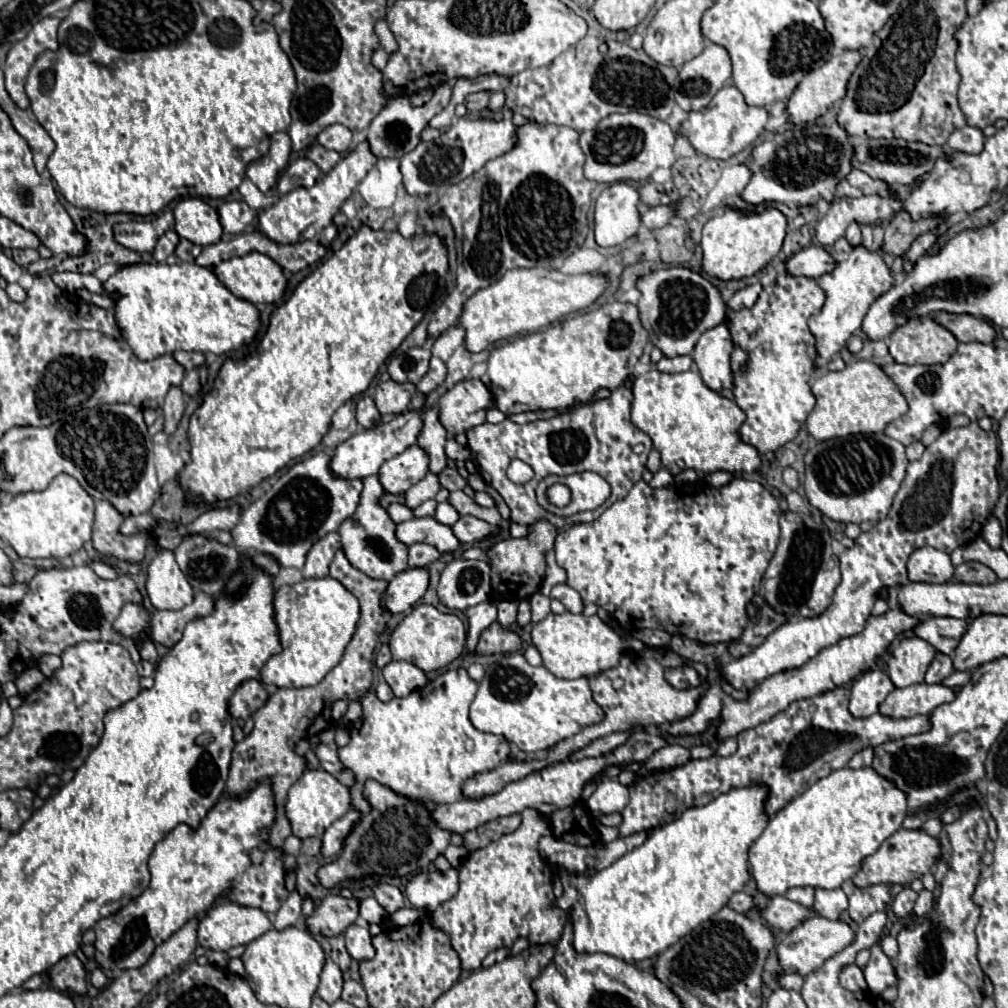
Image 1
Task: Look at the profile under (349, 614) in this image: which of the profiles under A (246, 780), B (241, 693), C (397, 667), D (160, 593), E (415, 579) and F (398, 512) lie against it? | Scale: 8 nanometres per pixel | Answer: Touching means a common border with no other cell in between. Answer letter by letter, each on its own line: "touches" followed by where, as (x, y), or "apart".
A: touches (345, 647)
B: touches (263, 682)
C: apart
D: apart
E: apart
F: apart

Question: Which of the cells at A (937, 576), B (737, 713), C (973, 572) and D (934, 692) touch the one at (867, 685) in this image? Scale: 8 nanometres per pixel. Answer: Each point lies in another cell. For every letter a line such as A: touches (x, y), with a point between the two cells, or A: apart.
A: apart
B: touches (859, 675)
C: apart
D: touches (884, 700)

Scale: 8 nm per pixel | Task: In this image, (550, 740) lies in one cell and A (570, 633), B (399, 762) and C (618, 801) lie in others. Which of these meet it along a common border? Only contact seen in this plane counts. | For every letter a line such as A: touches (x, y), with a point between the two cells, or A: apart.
A: touches (561, 677)
B: touches (475, 726)
C: apart

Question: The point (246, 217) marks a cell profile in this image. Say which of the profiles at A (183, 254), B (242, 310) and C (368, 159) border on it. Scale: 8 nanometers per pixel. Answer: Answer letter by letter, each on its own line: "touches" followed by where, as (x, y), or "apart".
A: apart
B: apart
C: touches (256, 218)

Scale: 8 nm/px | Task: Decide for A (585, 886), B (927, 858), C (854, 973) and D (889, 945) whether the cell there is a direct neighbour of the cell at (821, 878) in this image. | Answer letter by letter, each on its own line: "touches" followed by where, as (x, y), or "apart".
A: touches (752, 844)
B: touches (875, 851)
C: apart
D: apart

